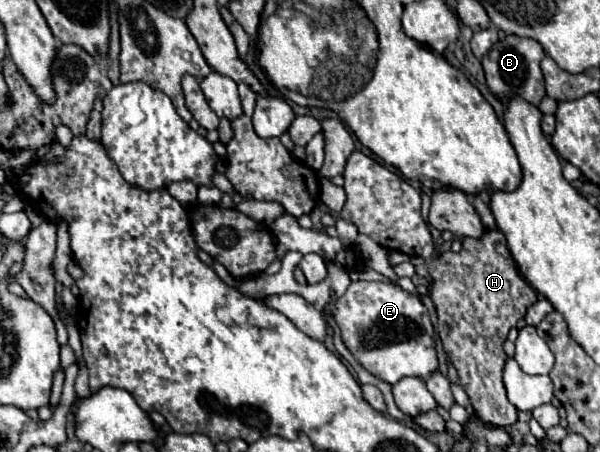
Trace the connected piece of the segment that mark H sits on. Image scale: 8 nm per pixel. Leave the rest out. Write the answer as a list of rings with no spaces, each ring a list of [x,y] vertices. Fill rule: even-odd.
[[[489,231],[481,235],[479,239],[465,237],[463,249],[459,253],[445,251],[437,259],[429,263],[429,273],[433,279],[431,285],[431,299],[437,307],[439,323],[437,331],[441,337],[441,343],[445,351],[449,353],[459,379],[471,399],[471,405],[485,423],[497,425],[497,427],[511,427],[517,421],[517,407],[507,399],[507,391],[503,385],[503,367],[507,361],[507,355],[503,351],[503,343],[507,339],[507,333],[511,327],[517,325],[519,319],[525,317],[527,307],[531,307],[537,301],[537,295],[533,287],[519,275],[515,261],[511,259],[511,253],[505,243],[505,235],[501,231]]]

